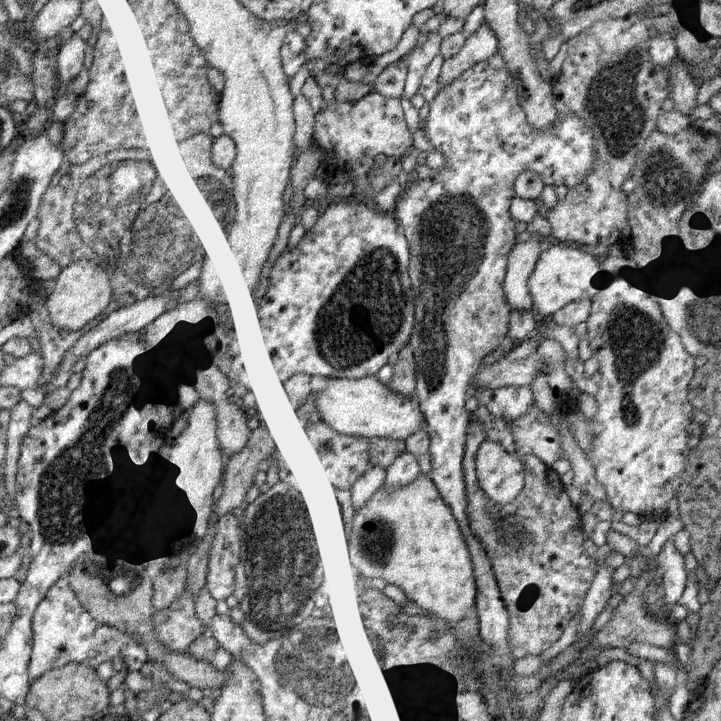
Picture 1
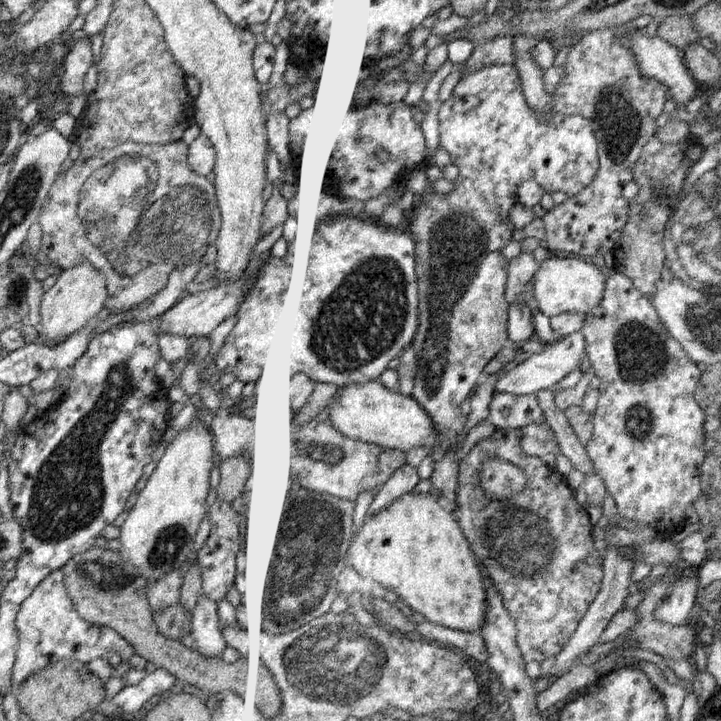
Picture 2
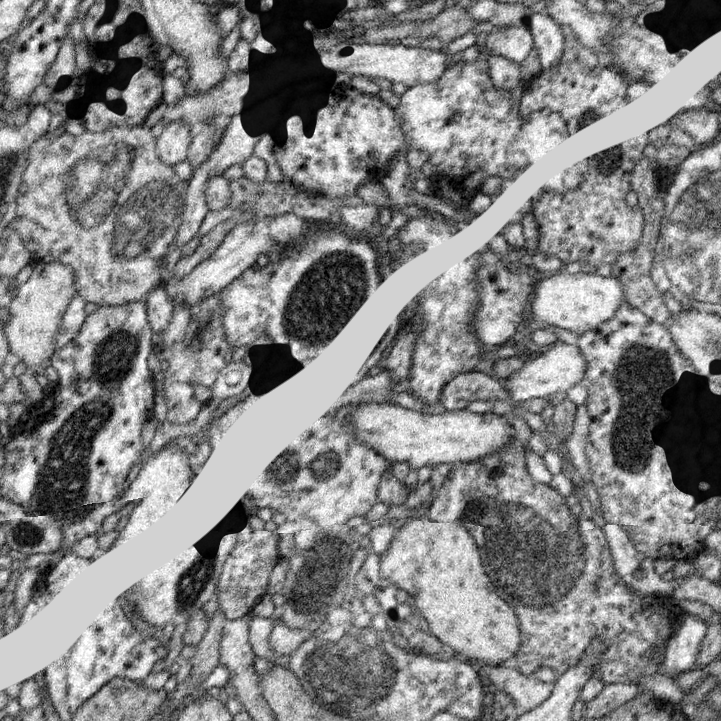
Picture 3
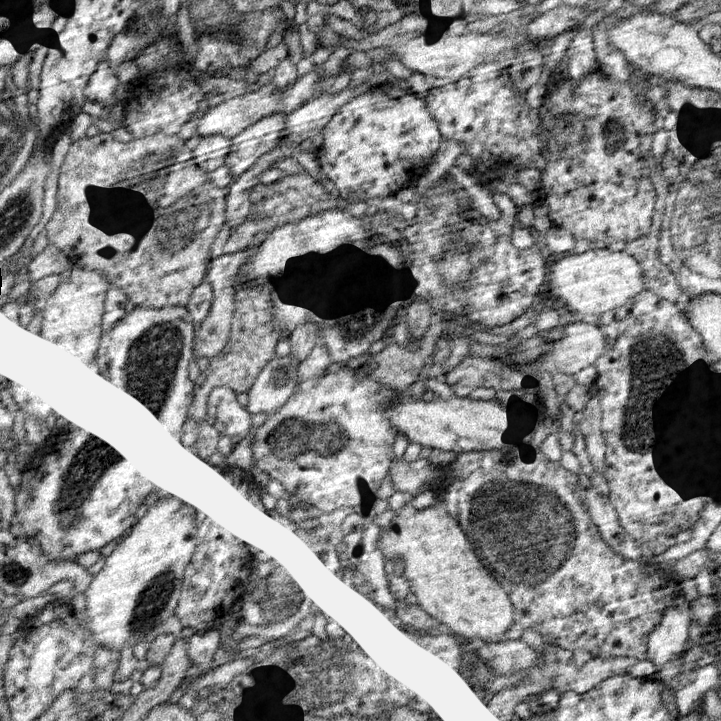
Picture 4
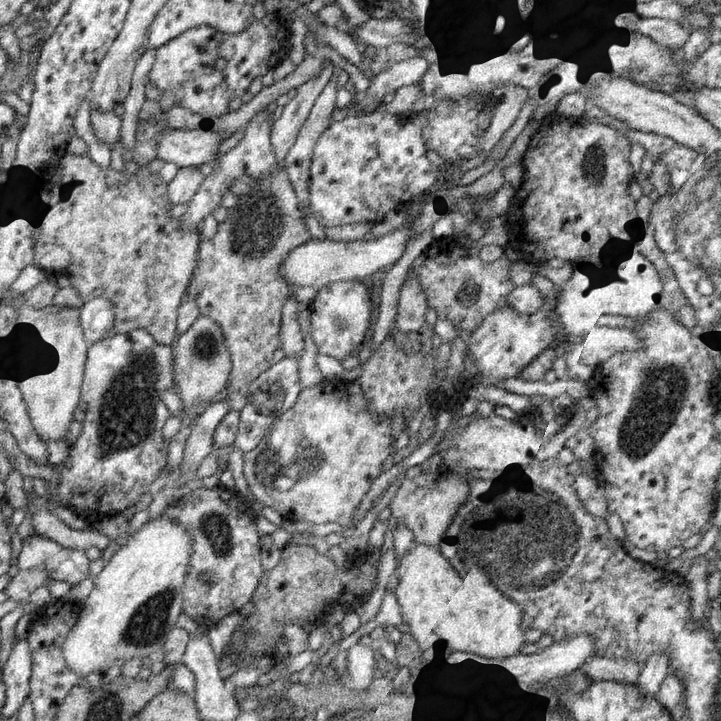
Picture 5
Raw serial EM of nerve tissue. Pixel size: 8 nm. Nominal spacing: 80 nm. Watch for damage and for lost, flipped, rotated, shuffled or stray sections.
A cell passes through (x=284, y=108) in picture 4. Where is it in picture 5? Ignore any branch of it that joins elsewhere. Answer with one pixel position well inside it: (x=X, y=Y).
(x=186, y=148)

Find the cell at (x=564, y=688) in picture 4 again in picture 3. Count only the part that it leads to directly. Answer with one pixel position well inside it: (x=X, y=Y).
(x=613, y=696)

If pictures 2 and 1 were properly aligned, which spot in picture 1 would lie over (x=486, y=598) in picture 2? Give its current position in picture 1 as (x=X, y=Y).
(x=485, y=592)

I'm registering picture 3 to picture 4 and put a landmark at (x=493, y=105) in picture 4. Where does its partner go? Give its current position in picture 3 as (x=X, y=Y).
(x=469, y=115)

